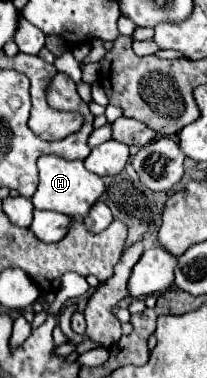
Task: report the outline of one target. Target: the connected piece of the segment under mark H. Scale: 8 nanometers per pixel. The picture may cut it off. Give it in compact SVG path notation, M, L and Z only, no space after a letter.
M45 154L37 160L37 166L39 166L39 186L31 202L39 210L53 210L67 216L85 216L105 190L103 180L97 174L89 172L79 160L69 162L61 156Z

